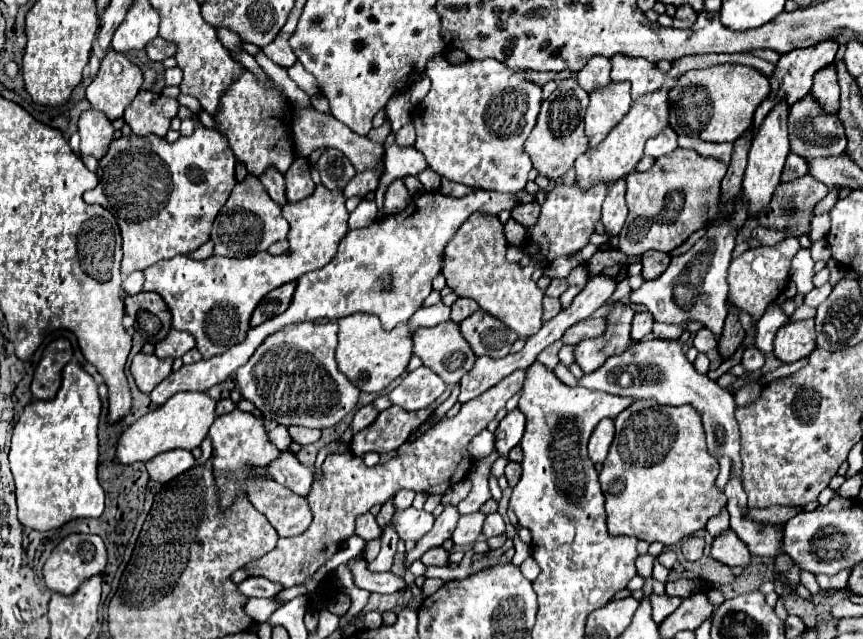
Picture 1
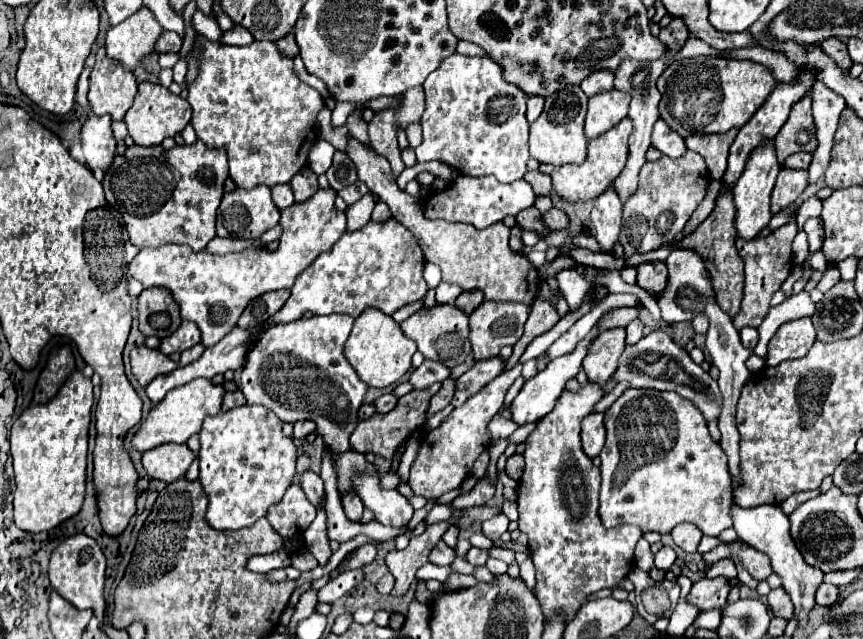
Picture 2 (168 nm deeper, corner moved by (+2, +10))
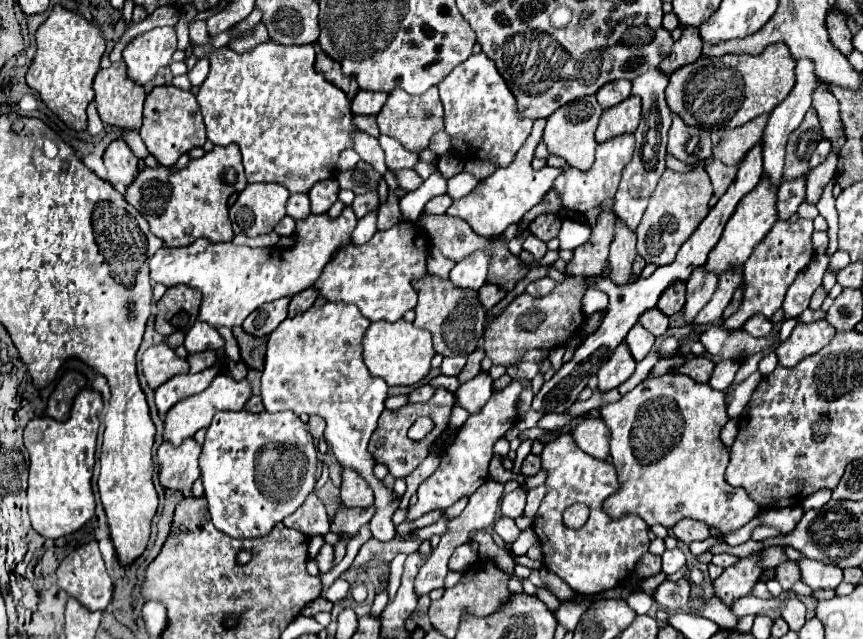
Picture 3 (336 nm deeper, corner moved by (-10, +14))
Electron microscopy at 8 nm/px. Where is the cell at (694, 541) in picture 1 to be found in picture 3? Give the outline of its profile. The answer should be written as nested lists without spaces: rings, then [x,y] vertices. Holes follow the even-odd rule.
[[[682,520],[678,526],[672,528],[676,538],[684,544],[692,544],[696,540],[706,540],[710,536],[710,528],[698,520]]]

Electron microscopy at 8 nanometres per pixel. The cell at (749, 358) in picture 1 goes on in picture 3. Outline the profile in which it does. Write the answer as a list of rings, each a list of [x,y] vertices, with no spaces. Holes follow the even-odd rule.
[[[752,316],[746,324],[744,324],[744,330],[756,338],[764,338],[772,332],[774,328],[774,322],[772,320],[766,320],[764,316]]]

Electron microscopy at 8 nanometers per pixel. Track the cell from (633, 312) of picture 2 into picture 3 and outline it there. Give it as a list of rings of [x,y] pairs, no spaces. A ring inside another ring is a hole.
[[[650,308],[650,310],[646,310],[640,318],[638,318],[638,322],[642,324],[642,326],[646,326],[654,336],[662,336],[664,332],[666,332],[666,328],[668,328],[668,316],[664,316],[658,308]]]

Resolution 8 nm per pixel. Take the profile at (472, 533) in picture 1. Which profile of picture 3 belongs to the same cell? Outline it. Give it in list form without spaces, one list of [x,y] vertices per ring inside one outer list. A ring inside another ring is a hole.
[[[518,488],[510,494],[506,494],[502,498],[502,516],[510,516],[510,518],[518,518],[522,516],[522,510],[524,510],[524,504],[526,504],[526,492],[524,488]]]

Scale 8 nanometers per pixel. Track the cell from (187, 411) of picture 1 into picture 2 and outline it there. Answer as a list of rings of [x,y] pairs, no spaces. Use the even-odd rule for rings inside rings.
[[[198,378],[198,380],[194,380],[194,382],[186,384],[186,386],[170,390],[166,394],[166,398],[158,406],[154,406],[150,410],[148,418],[142,422],[140,430],[134,434],[134,440],[132,440],[134,448],[144,452],[144,450],[152,450],[154,446],[168,444],[168,442],[184,444],[192,434],[200,432],[202,420],[206,416],[214,416],[214,414],[220,412],[224,394],[226,394],[226,390],[220,384],[212,384],[206,378]]]

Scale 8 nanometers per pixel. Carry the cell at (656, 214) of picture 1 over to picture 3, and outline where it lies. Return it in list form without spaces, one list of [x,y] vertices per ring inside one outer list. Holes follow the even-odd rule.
[[[698,160],[688,172],[674,172],[666,168],[654,194],[650,196],[646,214],[638,224],[638,248],[636,248],[638,254],[648,264],[656,264],[656,266],[674,262],[674,256],[680,250],[680,246],[706,218],[710,198],[712,198],[712,182],[706,174],[704,160]]]

